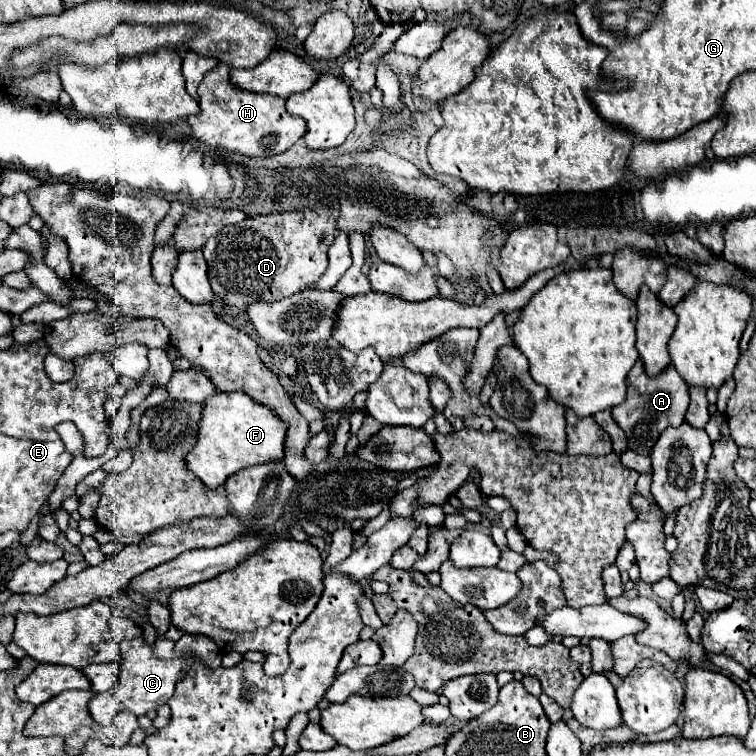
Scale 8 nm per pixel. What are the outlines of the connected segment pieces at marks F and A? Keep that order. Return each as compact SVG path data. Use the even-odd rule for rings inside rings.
M238 391L218 393L204 403L198 443L186 457L186 467L196 473L208 487L222 485L230 475L272 461L284 459L284 437L288 425L270 407L254 403Z
M636 361L636 365L630 369L626 381L628 381L626 399L622 405L616 405L612 409L612 417L620 425L620 429L626 433L628 449L640 455L650 455L654 443L658 441L658 435L666 427L678 427L684 423L684 415L690 403L688 385L672 365L660 377L658 375L650 377L642 369L640 361Z

